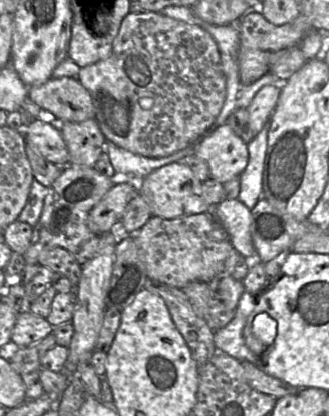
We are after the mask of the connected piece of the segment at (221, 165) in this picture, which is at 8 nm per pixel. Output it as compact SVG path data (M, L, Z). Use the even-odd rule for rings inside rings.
M228 124L217 127L211 135L201 138L195 144L194 155L207 163L210 178L222 184L239 177L245 170L249 160L247 143L235 134Z

